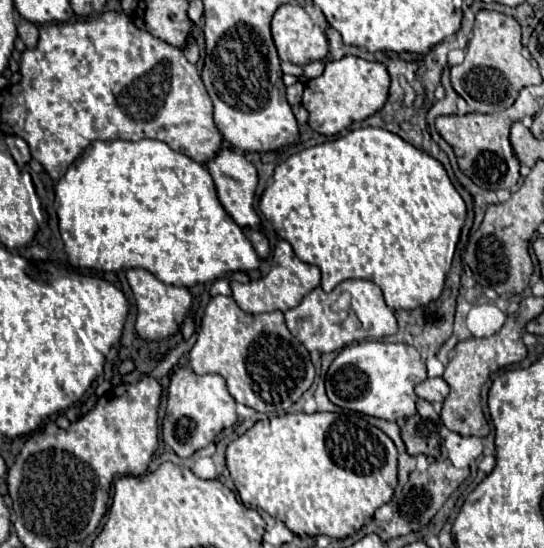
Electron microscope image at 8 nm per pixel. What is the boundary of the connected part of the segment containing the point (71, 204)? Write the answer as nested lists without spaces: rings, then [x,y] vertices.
[[[156,139],[94,141],[56,185],[54,209],[60,219],[64,251],[74,267],[100,271],[146,269],[166,285],[194,287],[234,271],[258,269],[260,257],[244,231],[218,201],[210,171]]]

